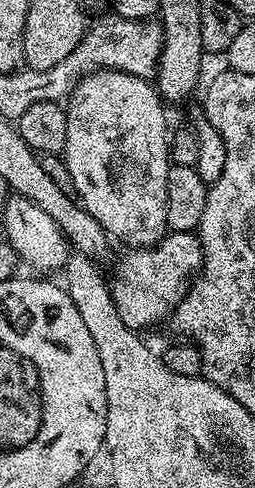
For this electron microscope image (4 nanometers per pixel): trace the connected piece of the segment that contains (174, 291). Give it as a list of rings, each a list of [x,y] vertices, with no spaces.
[[[174,230],[165,233],[155,246],[132,248],[127,253],[116,279],[111,279],[110,289],[124,323],[129,330],[140,332],[143,326],[152,326],[159,318],[167,314],[169,317],[175,311],[194,275],[201,269],[204,249],[195,233]]]

